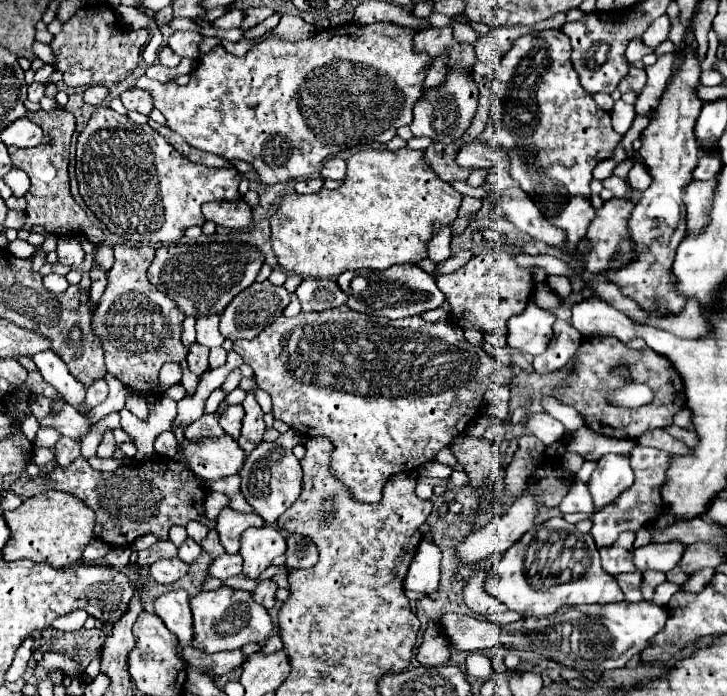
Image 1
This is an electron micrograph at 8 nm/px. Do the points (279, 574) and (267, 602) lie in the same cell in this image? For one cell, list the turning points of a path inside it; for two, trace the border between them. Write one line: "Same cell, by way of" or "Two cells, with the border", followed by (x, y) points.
Two cells, with the border (259, 583), (264, 582), (264, 580), (274, 580), (278, 584), (279, 589)

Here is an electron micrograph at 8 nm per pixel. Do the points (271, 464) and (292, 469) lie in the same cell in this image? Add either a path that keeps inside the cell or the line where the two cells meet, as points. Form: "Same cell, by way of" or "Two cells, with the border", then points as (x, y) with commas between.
Same cell, by way of (281, 468)

